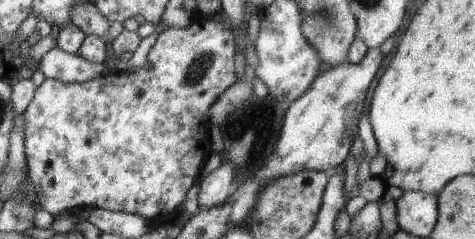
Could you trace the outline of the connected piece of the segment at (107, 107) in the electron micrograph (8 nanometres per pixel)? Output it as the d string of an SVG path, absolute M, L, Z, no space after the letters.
M194 17L191 25L184 28L166 27L154 41L146 57L147 65L134 70L132 73L118 75L109 71L94 80L84 81L80 84L64 84L57 80L45 78L35 91L32 100L21 114L23 120L23 145L26 157L27 179L32 183L31 193L37 199L40 210L51 216L70 211L74 207L92 207L112 212L125 212L143 219L150 220L162 215L168 215L178 210L187 191L200 180L200 169L211 151L208 141L209 108L210 105L236 81L234 73L234 41L231 29L227 29L223 21L215 21L212 17Z

